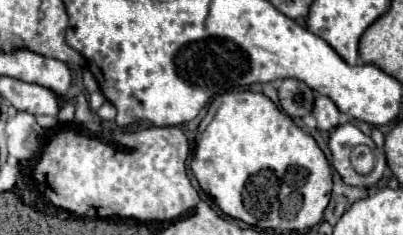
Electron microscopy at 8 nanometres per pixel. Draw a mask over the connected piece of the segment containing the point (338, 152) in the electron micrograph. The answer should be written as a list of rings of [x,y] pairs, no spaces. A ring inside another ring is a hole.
[[[352,123],[336,125],[336,129],[330,131],[330,143],[328,145],[332,151],[332,165],[340,173],[344,183],[358,185],[358,187],[372,187],[382,179],[382,173],[386,169],[386,161],[384,161],[382,153],[378,151],[378,147],[374,145],[374,141],[368,135],[364,135],[356,125],[352,125]],[[356,145],[368,145],[378,155],[378,163],[368,175],[356,173],[354,167],[350,165],[348,155]]]

